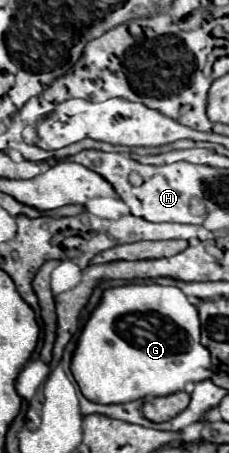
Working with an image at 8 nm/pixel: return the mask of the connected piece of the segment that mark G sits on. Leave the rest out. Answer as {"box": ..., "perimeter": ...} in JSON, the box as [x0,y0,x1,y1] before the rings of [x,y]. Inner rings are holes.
{"box":[70,284,212,404],"perimeter":[[[124,284],[124,286],[114,286],[114,288],[106,288],[100,296],[100,302],[98,306],[90,312],[82,332],[80,332],[80,338],[78,338],[78,344],[76,344],[76,350],[72,354],[72,366],[70,366],[82,394],[88,398],[88,400],[94,400],[98,404],[124,404],[124,402],[132,402],[132,400],[138,400],[138,398],[148,398],[148,396],[168,396],[168,394],[174,394],[174,392],[180,392],[188,382],[202,382],[202,380],[208,380],[212,376],[212,364],[210,364],[210,352],[206,352],[206,348],[202,348],[200,344],[200,320],[198,320],[198,310],[192,302],[188,302],[186,294],[176,288],[176,286],[162,286],[162,284]],[[128,314],[158,314],[162,320],[166,320],[168,324],[164,324],[162,328],[140,328],[140,326],[134,326],[134,324],[120,324],[120,318],[128,318]]]}

